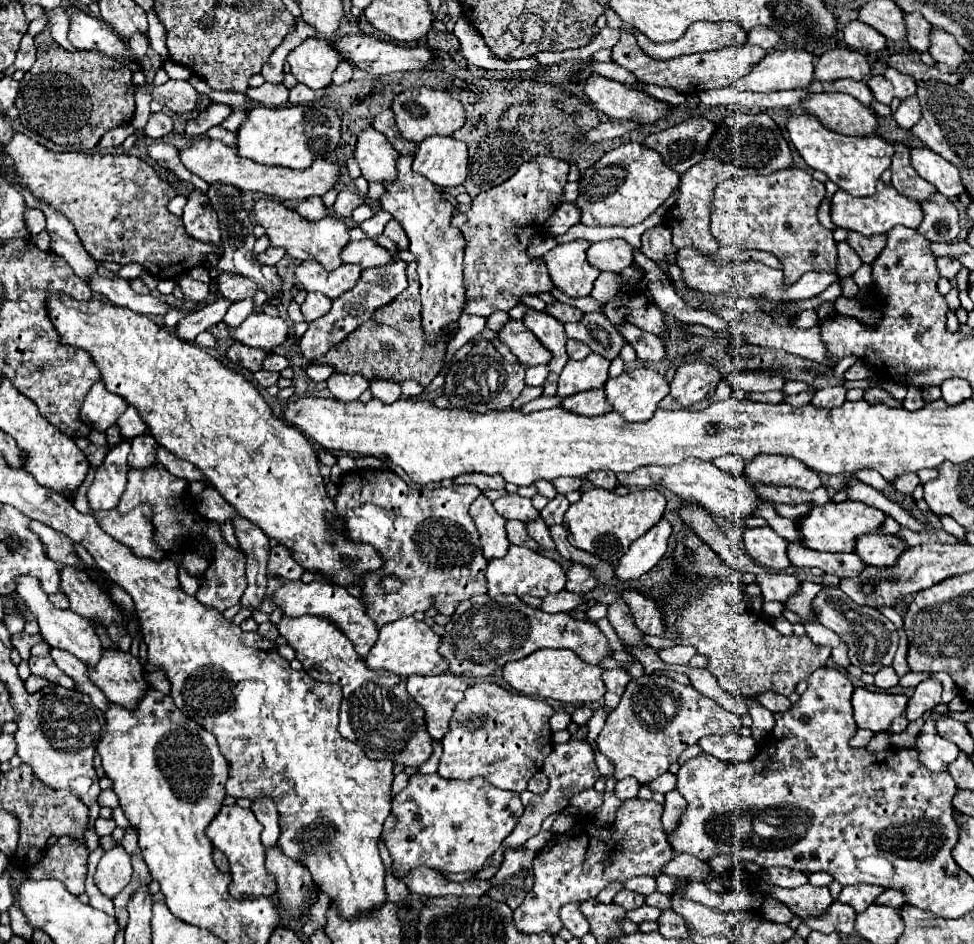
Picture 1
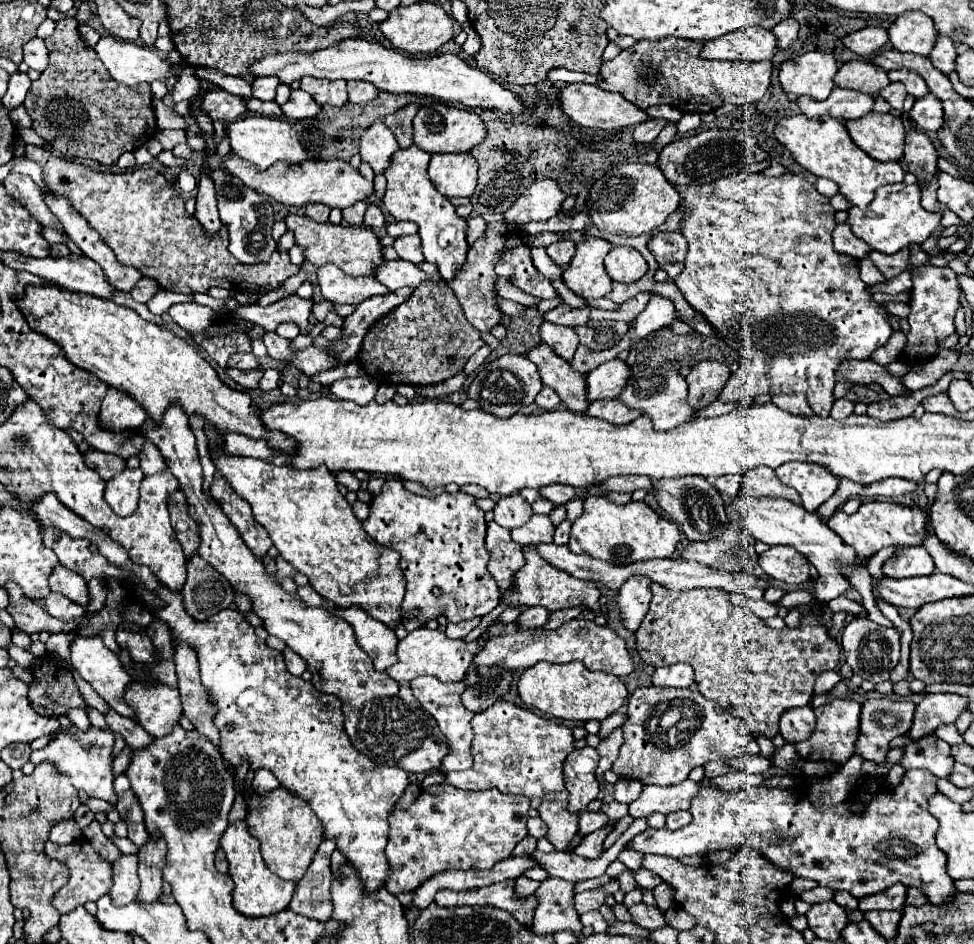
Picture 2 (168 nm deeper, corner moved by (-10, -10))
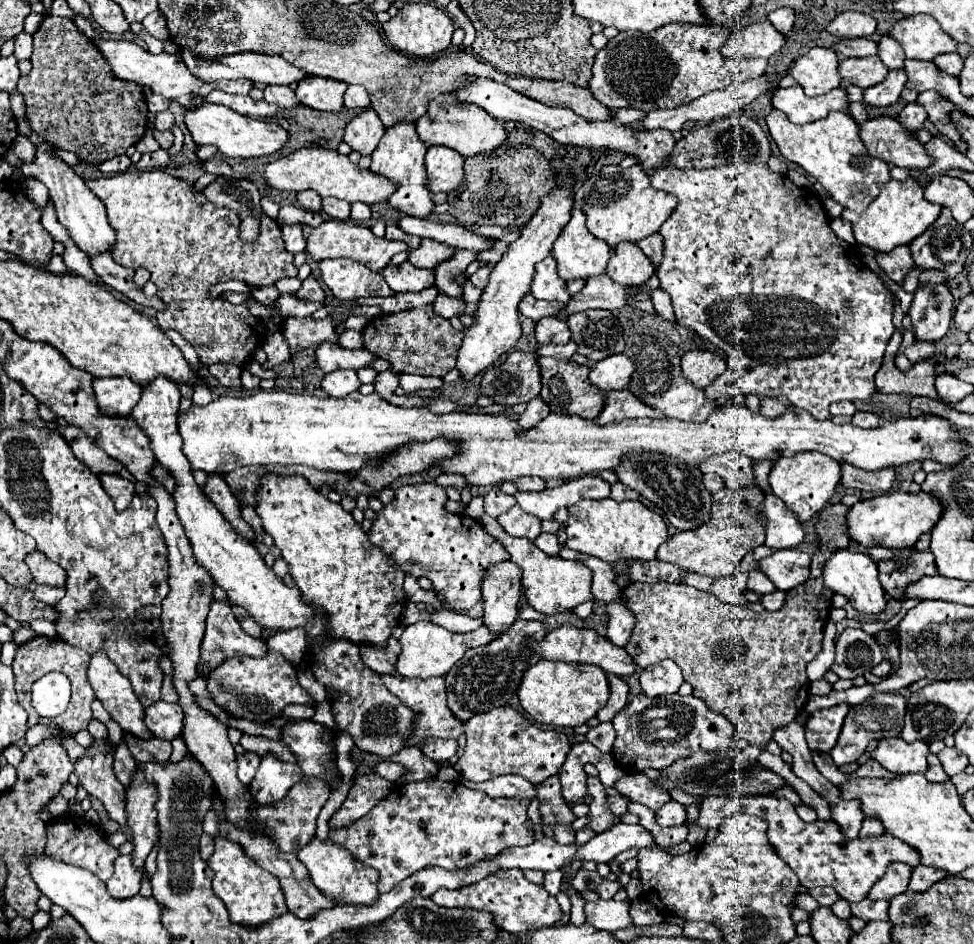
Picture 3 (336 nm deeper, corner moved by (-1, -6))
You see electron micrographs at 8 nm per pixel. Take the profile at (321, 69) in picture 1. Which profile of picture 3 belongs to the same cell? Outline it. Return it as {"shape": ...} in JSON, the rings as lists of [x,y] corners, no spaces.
{"shape":[[[306,76],[300,80],[296,88],[298,102],[314,108],[314,110],[324,110],[324,112],[340,112],[344,108],[344,92],[348,84],[332,80],[332,78],[320,78],[320,76]]]}

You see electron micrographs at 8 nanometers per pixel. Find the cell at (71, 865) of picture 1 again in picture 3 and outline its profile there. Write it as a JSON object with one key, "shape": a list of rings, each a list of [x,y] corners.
{"shape":[[[84,816],[52,818],[46,822],[46,834],[48,834],[48,842],[46,842],[44,852],[54,854],[54,858],[82,866],[82,868],[88,868],[90,872],[94,872],[104,882],[114,874],[114,860],[120,856],[118,848],[110,846],[106,840],[106,834],[102,830],[98,830],[96,824],[92,824]]]}

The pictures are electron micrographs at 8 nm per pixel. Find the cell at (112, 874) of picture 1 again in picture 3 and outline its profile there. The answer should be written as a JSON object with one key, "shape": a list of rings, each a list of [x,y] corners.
{"shape":[[[118,856],[116,858],[116,872],[106,882],[108,894],[112,898],[132,898],[140,890],[142,874],[132,866],[132,856]]]}

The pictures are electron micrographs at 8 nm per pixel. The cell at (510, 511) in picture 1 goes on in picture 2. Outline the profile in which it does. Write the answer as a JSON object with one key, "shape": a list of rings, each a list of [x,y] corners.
{"shape":[[[519,494],[511,498],[501,498],[495,506],[495,522],[509,530],[527,524],[531,516],[533,516],[533,510],[529,502],[525,502]]]}

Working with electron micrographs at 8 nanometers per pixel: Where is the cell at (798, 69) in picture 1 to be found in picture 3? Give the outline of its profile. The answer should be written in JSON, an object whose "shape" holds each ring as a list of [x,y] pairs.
{"shape":[[[812,48],[808,54],[800,56],[794,62],[790,76],[796,78],[806,96],[826,94],[842,82],[838,74],[838,56],[830,48]]]}

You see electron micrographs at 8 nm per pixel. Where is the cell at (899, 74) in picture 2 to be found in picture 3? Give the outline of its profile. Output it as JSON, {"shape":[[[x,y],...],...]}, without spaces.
{"shape":[[[884,34],[878,42],[878,56],[880,60],[890,68],[890,70],[898,70],[904,66],[904,50],[898,44],[898,40],[894,40],[892,36]]]}

